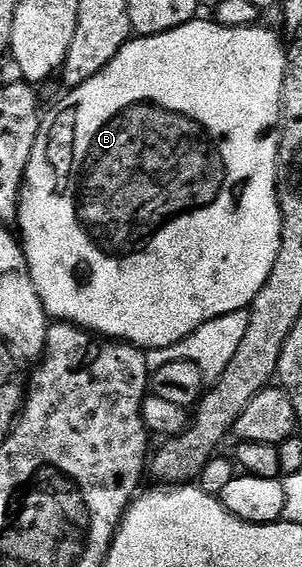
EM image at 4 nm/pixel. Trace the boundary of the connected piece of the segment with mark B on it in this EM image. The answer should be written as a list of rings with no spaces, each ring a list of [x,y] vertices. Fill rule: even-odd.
[[[210,19],[202,20],[189,21],[187,25],[181,25],[172,31],[161,33],[155,37],[135,36],[127,41],[126,46],[112,59],[112,63],[108,63],[108,67],[104,67],[99,73],[92,75],[92,79],[73,86],[67,92],[70,94],[62,101],[62,110],[59,111],[58,118],[55,121],[46,116],[41,118],[38,138],[32,147],[32,155],[28,159],[26,176],[22,178],[22,191],[18,199],[16,226],[18,225],[19,229],[17,229],[17,232],[20,234],[20,244],[22,250],[26,252],[30,282],[34,284],[36,295],[42,301],[42,306],[46,309],[47,314],[59,322],[77,325],[95,335],[101,335],[103,338],[125,341],[128,345],[137,345],[143,351],[172,347],[184,340],[188,327],[191,330],[199,329],[201,325],[212,319],[220,319],[220,315],[228,315],[241,309],[249,310],[250,304],[254,302],[260,291],[260,287],[264,287],[268,275],[272,275],[272,267],[276,263],[276,255],[280,251],[280,243],[282,242],[282,212],[278,206],[278,133],[276,130],[282,120],[282,84],[286,74],[284,41],[282,45],[281,39],[272,30],[262,29],[263,27],[233,29],[219,25]]]

